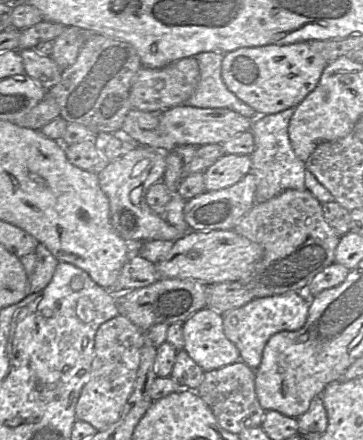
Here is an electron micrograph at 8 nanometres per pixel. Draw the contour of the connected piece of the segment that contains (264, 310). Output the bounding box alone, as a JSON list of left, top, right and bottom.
[221,293,310,371]

